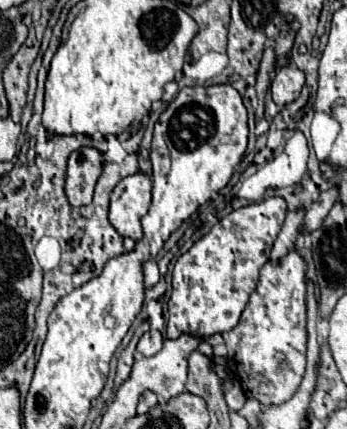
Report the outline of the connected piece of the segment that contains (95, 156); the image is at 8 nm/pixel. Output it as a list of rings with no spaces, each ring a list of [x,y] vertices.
[[[83,147],[69,155],[65,193],[73,207],[91,203],[95,183],[103,171],[103,163],[103,153],[93,147]]]

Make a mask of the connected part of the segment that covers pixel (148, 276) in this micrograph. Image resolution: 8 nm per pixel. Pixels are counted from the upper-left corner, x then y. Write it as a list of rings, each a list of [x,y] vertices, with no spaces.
[[[145,262],[143,264],[144,283],[146,288],[151,288],[158,283],[160,279],[160,272],[157,263]]]

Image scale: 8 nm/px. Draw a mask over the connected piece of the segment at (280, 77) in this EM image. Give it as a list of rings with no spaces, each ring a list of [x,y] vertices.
[[[295,65],[279,67],[277,75],[275,75],[273,83],[271,83],[273,101],[279,107],[293,103],[299,97],[303,83],[305,83],[305,73],[301,69],[297,69]]]

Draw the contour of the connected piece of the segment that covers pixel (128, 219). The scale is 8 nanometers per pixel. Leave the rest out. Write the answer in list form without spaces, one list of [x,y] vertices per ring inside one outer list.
[[[137,171],[117,183],[111,193],[109,221],[119,235],[131,237],[135,241],[143,237],[139,219],[151,205],[151,187],[153,179],[143,171]]]

